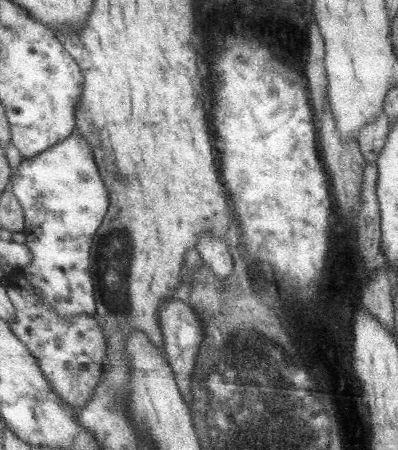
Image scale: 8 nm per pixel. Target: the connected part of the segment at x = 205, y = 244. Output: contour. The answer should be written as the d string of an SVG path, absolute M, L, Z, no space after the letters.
M206 231L205 235L200 237L196 249L203 259L202 263L206 263L218 279L226 279L233 271L233 258L225 238L213 237Z

